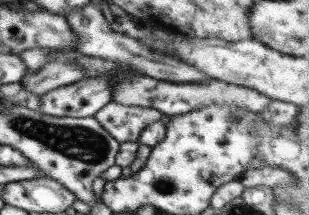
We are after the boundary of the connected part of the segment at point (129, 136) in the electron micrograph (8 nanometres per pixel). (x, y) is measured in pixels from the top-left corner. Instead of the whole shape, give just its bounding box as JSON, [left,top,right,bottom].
[94,102,172,143]

